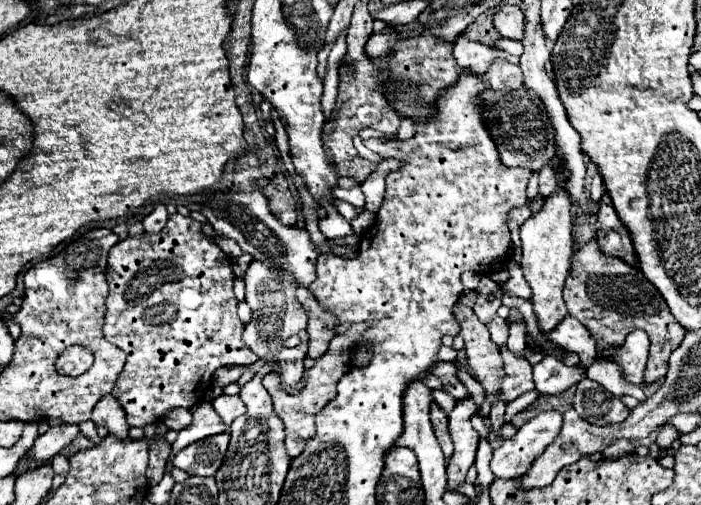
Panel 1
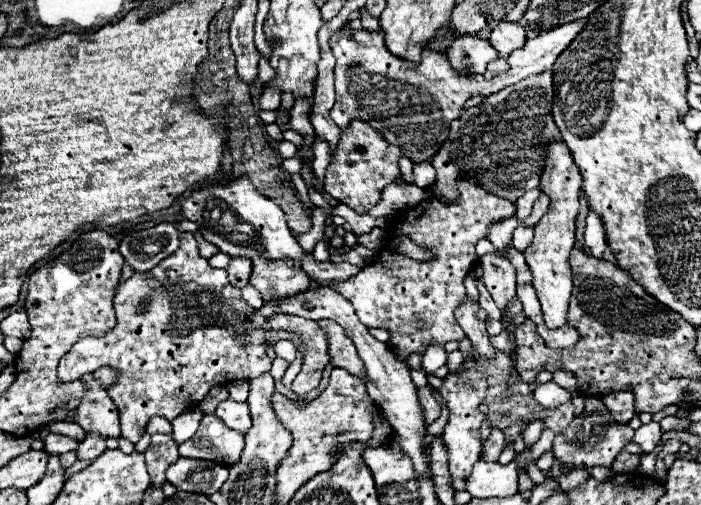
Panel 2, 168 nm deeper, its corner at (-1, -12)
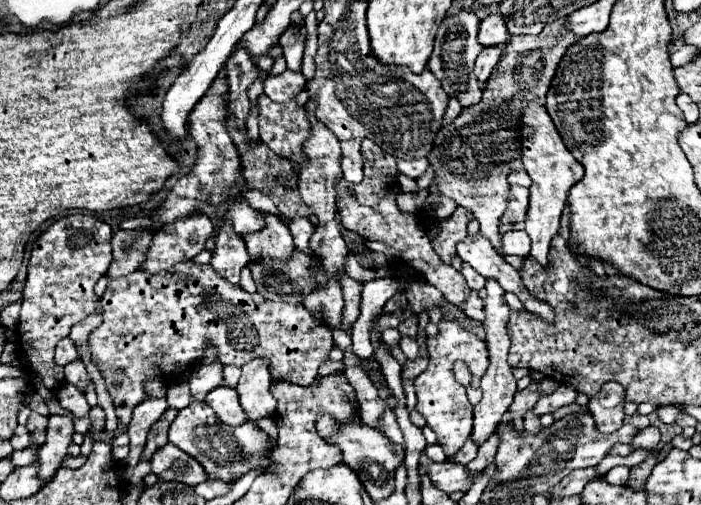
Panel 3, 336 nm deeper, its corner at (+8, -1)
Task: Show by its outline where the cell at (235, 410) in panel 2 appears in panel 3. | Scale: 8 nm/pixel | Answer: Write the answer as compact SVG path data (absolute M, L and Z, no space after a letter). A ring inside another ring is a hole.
M216 387L208 393L206 397L206 403L214 409L214 413L218 415L218 419L226 425L242 425L246 423L246 413L244 409L240 407L240 401L238 401L238 393L236 389L230 389L230 387Z

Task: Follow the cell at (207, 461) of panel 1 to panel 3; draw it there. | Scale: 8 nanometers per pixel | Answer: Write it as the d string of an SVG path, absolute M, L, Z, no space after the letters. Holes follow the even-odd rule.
M172 443L158 449L158 453L154 453L150 463L152 463L152 473L160 481L180 481L192 487L206 481L202 465L194 461L188 453L174 447Z

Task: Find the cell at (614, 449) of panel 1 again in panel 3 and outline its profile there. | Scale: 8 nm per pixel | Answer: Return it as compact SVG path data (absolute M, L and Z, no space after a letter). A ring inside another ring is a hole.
M650 425L640 430L633 437L631 444L637 448L655 449L660 441L660 430L657 427Z

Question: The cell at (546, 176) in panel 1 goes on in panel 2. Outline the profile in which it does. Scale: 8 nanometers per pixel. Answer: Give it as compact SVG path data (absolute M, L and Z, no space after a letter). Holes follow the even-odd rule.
M541 192L541 196L535 200L535 204L533 204L533 212L531 212L531 216L523 222L525 226L535 226L539 220L541 220L541 216L547 212L547 208L549 208L549 200L547 200L547 194L543 194Z

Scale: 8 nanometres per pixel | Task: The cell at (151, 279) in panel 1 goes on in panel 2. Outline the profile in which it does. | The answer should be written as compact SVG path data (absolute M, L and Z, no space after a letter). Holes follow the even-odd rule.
M181 232L181 246L171 256L167 256L163 264L157 264L155 268L151 268L151 272L135 272L131 278L121 280L115 290L113 306L117 312L117 326L101 338L83 338L81 342L77 342L61 358L57 376L63 382L73 382L79 380L83 374L95 372L101 366L117 368L121 376L117 384L111 386L109 398L115 402L121 416L121 436L131 440L133 444L143 436L145 426L153 416L173 420L175 416L195 408L213 386L223 386L233 380L253 380L269 372L271 360L267 358L261 342L265 340L265 330L271 326L275 330L283 328L299 334L307 346L303 368L291 386L297 396L305 396L315 390L319 386L323 368L327 366L327 338L317 322L289 314L273 314L263 328L253 328L249 324L253 308L243 302L239 288L231 286L227 272L209 266L207 258L199 254L197 242L191 232Z

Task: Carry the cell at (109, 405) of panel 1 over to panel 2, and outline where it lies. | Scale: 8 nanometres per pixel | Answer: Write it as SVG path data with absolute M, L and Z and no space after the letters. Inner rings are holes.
M85 374L83 380L89 382L89 390L83 396L79 410L69 414L64 421L77 422L87 432L99 434L103 438L121 438L119 428L119 414L113 404L113 400L107 396L107 392L93 380L91 374Z

